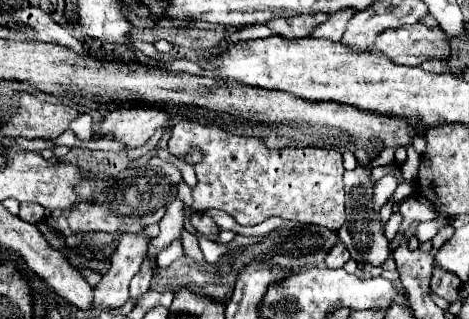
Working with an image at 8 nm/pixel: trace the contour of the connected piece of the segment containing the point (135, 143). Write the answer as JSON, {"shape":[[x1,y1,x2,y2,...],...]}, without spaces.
{"shape":[[130,107,114,109,100,123,92,127,94,137,110,137,118,143,124,143,126,149,142,147,158,127,166,127,172,117,160,109,152,107]]}

